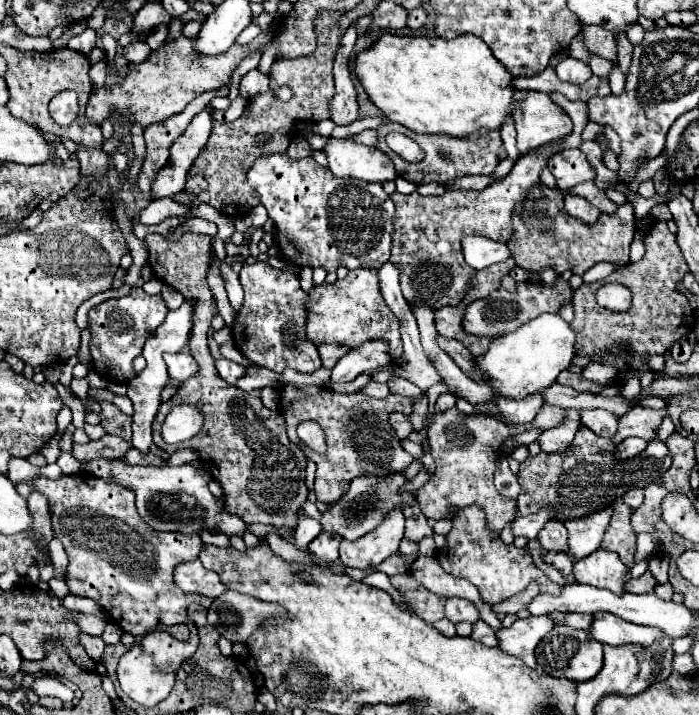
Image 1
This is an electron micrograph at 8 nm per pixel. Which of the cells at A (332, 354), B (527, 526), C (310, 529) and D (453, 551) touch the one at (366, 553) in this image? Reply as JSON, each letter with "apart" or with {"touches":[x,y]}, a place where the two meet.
{"A":"apart","B":"apart","C":"apart","D":"apart"}

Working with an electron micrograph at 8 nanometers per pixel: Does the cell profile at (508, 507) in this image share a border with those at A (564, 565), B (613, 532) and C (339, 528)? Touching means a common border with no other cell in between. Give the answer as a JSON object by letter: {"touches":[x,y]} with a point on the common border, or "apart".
{"A":"apart","B":"apart","C":{"touches":[419,507]}}

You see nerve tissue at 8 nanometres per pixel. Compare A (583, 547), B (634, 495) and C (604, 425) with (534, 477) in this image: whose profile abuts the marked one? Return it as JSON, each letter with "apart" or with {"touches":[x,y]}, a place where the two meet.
{"A":{"touches":[589,513]},"B":{"touches":[629,490]},"C":{"touches":[595,432]}}

